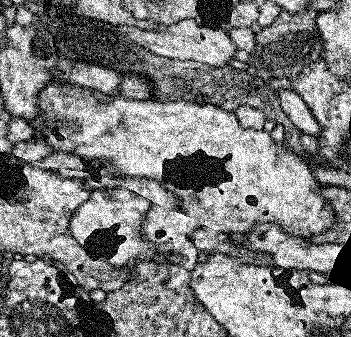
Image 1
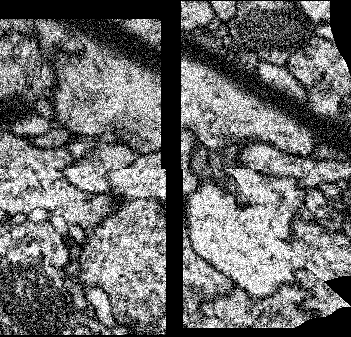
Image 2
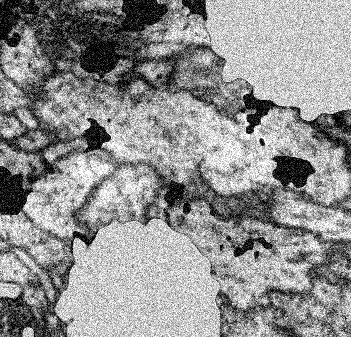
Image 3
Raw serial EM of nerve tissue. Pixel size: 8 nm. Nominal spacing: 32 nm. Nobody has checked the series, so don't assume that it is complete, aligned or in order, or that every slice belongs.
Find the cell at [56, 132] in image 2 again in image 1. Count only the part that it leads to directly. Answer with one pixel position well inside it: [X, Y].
[33, 151]

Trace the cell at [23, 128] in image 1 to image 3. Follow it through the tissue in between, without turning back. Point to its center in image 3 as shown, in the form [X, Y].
[25, 116]

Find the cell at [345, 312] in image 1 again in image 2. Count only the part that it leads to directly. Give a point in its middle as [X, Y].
[263, 247]

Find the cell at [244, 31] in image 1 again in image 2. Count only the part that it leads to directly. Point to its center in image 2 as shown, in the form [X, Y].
[226, 6]

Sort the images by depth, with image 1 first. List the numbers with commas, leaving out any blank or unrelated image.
1, 3, 2

